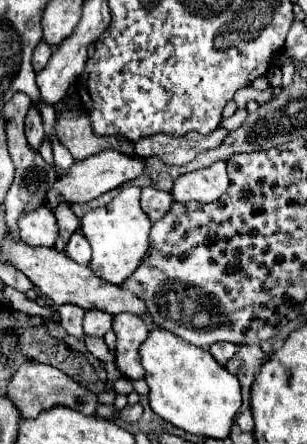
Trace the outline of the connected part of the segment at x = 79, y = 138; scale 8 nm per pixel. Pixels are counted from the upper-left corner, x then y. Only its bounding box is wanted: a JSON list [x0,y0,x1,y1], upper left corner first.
[55,110,133,160]

